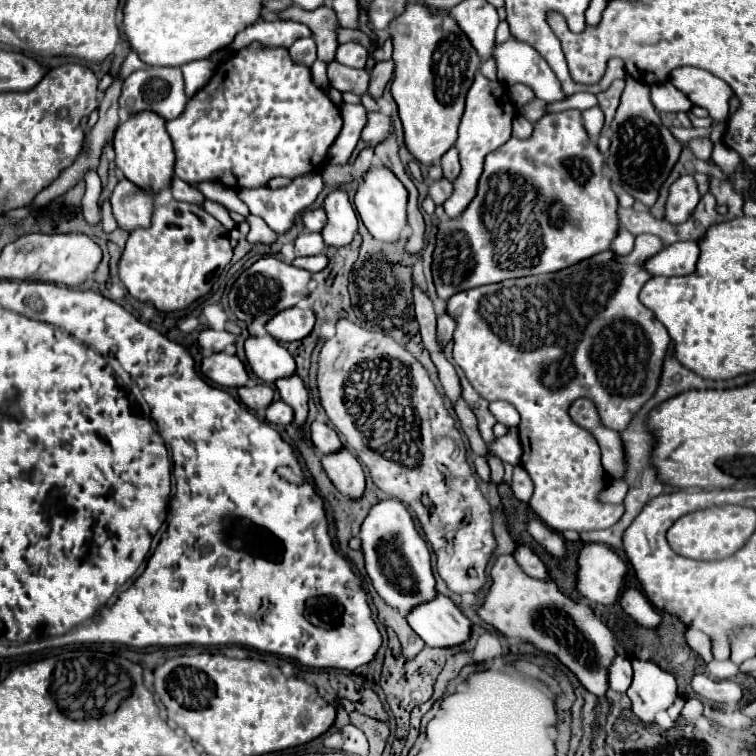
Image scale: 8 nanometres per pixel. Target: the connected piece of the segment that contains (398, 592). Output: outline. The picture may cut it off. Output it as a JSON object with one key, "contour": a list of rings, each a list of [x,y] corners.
{"contour":[[[382,500],[374,504],[362,524],[360,540],[366,560],[366,572],[378,596],[386,604],[390,604],[392,608],[400,610],[406,616],[410,614],[410,608],[434,600],[436,580],[430,566],[430,552],[402,502]]]}

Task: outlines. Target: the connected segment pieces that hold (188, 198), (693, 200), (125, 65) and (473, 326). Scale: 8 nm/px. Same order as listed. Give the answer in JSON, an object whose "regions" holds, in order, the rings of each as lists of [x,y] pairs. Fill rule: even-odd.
{"regions":[[[[176,176],[172,178],[170,190],[172,190],[172,196],[174,196],[176,200],[180,200],[180,202],[190,202],[190,204],[198,204],[198,206],[202,206],[202,200],[206,200],[204,194],[202,194],[200,190],[196,190],[196,188],[192,188],[190,184],[178,180]]],[[[692,176],[678,178],[668,190],[668,200],[664,206],[664,218],[670,224],[686,222],[688,216],[694,212],[698,200],[700,200],[700,194],[698,194],[694,178]]],[[[130,52],[128,56],[126,56],[126,60],[122,62],[122,68],[118,70],[118,80],[124,80],[124,78],[128,78],[132,72],[136,72],[136,70],[140,70],[140,68],[146,68],[146,64],[142,64],[140,60],[138,60],[138,56],[134,54],[134,52]]],[[[640,234],[636,238],[634,250],[628,256],[618,258],[612,250],[606,250],[606,252],[600,252],[600,254],[596,254],[592,258],[586,258],[586,260],[570,266],[570,268],[558,270],[558,272],[550,272],[550,274],[542,274],[542,276],[526,276],[526,278],[504,280],[504,282],[490,284],[490,286],[478,286],[478,288],[472,288],[472,290],[458,292],[456,296],[452,296],[448,300],[446,312],[450,312],[450,316],[454,316],[454,320],[456,320],[456,330],[454,330],[454,360],[464,370],[466,378],[470,380],[470,384],[474,386],[474,390],[482,398],[486,398],[488,402],[492,402],[492,400],[508,400],[518,410],[518,414],[520,414],[518,432],[520,432],[520,444],[524,448],[520,466],[528,472],[528,476],[534,482],[534,496],[530,500],[530,508],[556,532],[564,532],[564,530],[582,532],[582,530],[610,528],[624,514],[624,506],[610,506],[610,504],[600,504],[598,502],[596,496],[606,486],[606,482],[604,482],[604,468],[600,464],[600,448],[598,448],[596,438],[588,430],[584,430],[584,428],[580,428],[578,424],[572,422],[572,418],[568,416],[568,408],[570,408],[570,404],[576,398],[588,396],[596,404],[598,414],[602,418],[602,424],[606,428],[610,428],[610,430],[624,430],[628,426],[630,418],[638,412],[638,408],[654,394],[654,390],[658,386],[658,376],[660,376],[660,370],[662,370],[662,360],[666,356],[666,348],[668,348],[670,336],[668,336],[666,326],[662,322],[658,322],[656,316],[650,312],[650,308],[646,308],[640,302],[638,294],[640,294],[644,282],[648,278],[652,278],[652,274],[644,268],[644,262],[648,260],[648,256],[658,254],[662,248],[664,246],[662,246],[660,238],[654,238],[652,234]]]]}

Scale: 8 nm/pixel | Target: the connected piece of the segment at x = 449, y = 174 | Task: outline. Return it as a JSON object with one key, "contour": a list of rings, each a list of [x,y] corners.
{"contour":[[[450,148],[450,152],[446,152],[446,156],[442,156],[440,160],[440,166],[442,166],[442,172],[444,176],[452,182],[458,172],[460,172],[460,162],[458,162],[458,150],[456,148]]]}

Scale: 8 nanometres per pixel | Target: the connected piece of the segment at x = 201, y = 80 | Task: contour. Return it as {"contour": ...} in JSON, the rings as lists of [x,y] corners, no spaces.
{"contour":[[[194,60],[182,66],[184,80],[186,80],[186,96],[194,96],[214,74],[214,62],[210,60]]]}

